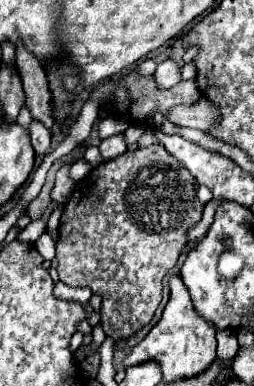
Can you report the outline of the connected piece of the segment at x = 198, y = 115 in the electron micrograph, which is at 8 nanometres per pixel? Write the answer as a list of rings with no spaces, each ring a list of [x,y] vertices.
[[[202,96],[196,105],[176,105],[166,115],[174,125],[180,127],[192,127],[206,131],[216,123],[216,107],[208,103],[208,99]]]

